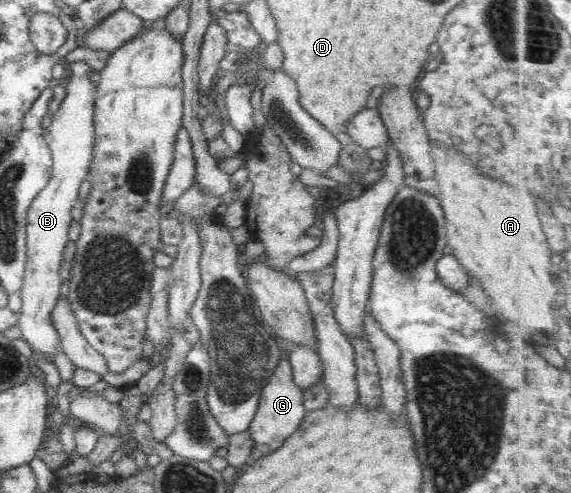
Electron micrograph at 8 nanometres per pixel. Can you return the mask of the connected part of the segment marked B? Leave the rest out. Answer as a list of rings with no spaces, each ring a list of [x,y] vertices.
[[[75,61],[66,69],[66,97],[52,116],[51,125],[46,129],[48,147],[53,159],[52,174],[46,187],[32,200],[26,216],[27,260],[23,284],[19,289],[22,306],[18,313],[17,326],[22,331],[24,343],[44,353],[52,363],[57,349],[60,348],[58,332],[51,318],[51,311],[60,298],[62,278],[58,270],[65,264],[62,253],[69,241],[68,230],[73,220],[71,211],[80,198],[81,184],[87,179],[95,144],[95,87],[89,76],[91,70],[85,61]]]

